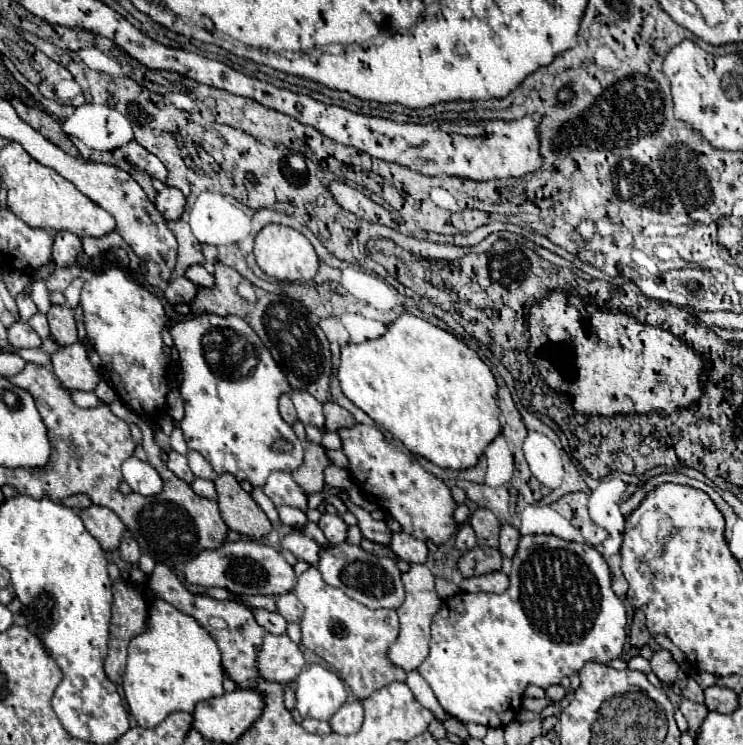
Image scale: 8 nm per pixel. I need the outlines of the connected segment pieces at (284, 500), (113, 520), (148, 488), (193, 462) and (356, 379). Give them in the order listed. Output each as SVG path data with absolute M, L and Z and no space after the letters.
M272 471L272 475L266 479L262 491L272 499L274 505L290 505L290 507L306 511L308 497L296 485L292 475L286 471Z
M90 505L88 509L84 509L80 513L80 517L82 517L86 529L90 531L90 535L98 539L98 543L102 545L104 551L118 549L126 527L112 509L100 507L100 505Z
M128 457L122 463L122 475L134 493L156 495L162 491L162 479L158 471L150 463L140 461L138 457Z
M188 451L188 463L190 463L190 469L196 477L202 477L202 479L216 479L216 471L214 467L198 453L198 451Z
M402 313L386 331L386 335L378 337L378 339L372 339L372 341L366 341L366 343L348 343L346 347L342 347L342 357L340 357L340 367L338 367L338 379L340 379L340 387L342 387L342 393L356 405L360 407L364 413L368 413L374 423L378 427L384 427L394 439L402 441L404 447L424 459L428 459L430 463L438 465L438 467L446 467L446 469L456 469L456 471L462 471L462 469L470 469L478 463L480 455L484 453L484 449L488 447L488 443L492 443L492 439L496 435L500 435L500 409L496 405L496 379L492 375L492 371L484 365L484 361L468 347L464 345L462 341L458 341L452 333L444 331L444 329L438 329L434 327L432 323L420 319L420 317L414 317L410 313Z

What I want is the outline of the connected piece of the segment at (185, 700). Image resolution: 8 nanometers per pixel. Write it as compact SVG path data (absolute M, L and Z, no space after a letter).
M156 597L150 603L146 629L136 635L128 647L124 671L124 695L130 713L144 729L160 725L170 713L192 713L196 703L224 695L222 655L210 633L190 615L178 611L168 601Z

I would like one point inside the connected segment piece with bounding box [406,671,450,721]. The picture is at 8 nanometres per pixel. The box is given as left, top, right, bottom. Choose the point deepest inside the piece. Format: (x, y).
(421, 689)

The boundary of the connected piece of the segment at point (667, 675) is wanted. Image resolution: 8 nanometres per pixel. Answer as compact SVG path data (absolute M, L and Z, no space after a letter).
M658 649L654 653L654 657L650 659L650 665L652 665L652 671L656 673L656 677L666 683L666 685L672 685L676 681L676 673L678 673L678 665L676 661L672 659L672 655L666 651L666 649Z

